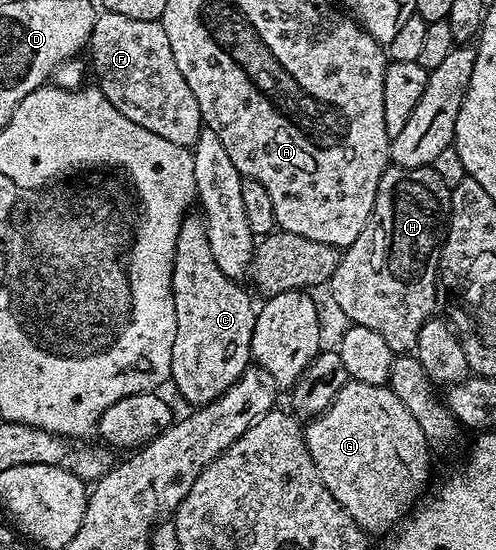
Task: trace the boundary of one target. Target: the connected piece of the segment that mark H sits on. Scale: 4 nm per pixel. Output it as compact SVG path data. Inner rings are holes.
M385 169L378 183L374 207L362 235L343 250L337 270L330 282L335 302L345 311L351 324L370 327L378 331L393 354L408 355L418 343L418 331L438 309L438 266L440 247L448 224L448 213L452 209L452 191L449 185L438 179L436 170Z

